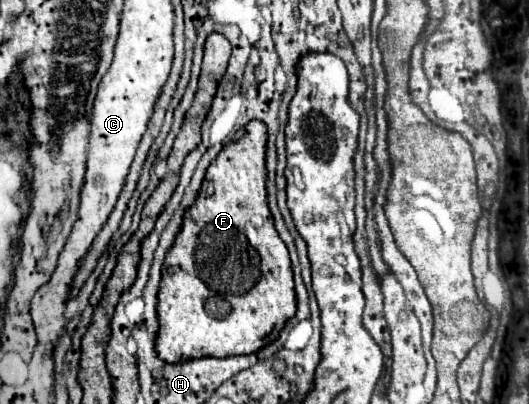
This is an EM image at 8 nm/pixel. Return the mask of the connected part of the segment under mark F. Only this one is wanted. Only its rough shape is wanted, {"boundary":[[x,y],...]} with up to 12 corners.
{"boundary":[[266,126],[206,168],[166,252],[156,354],[252,354],[296,314]]}

